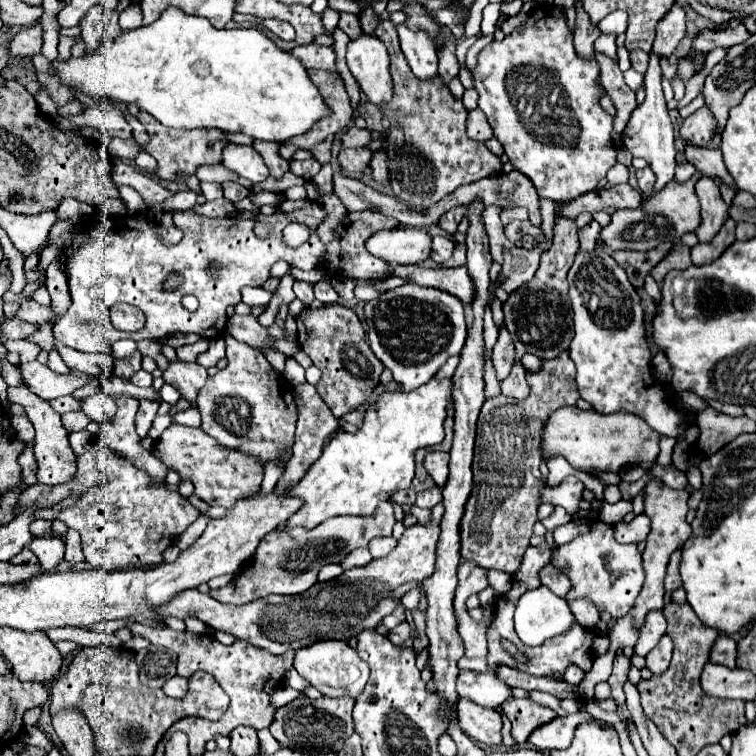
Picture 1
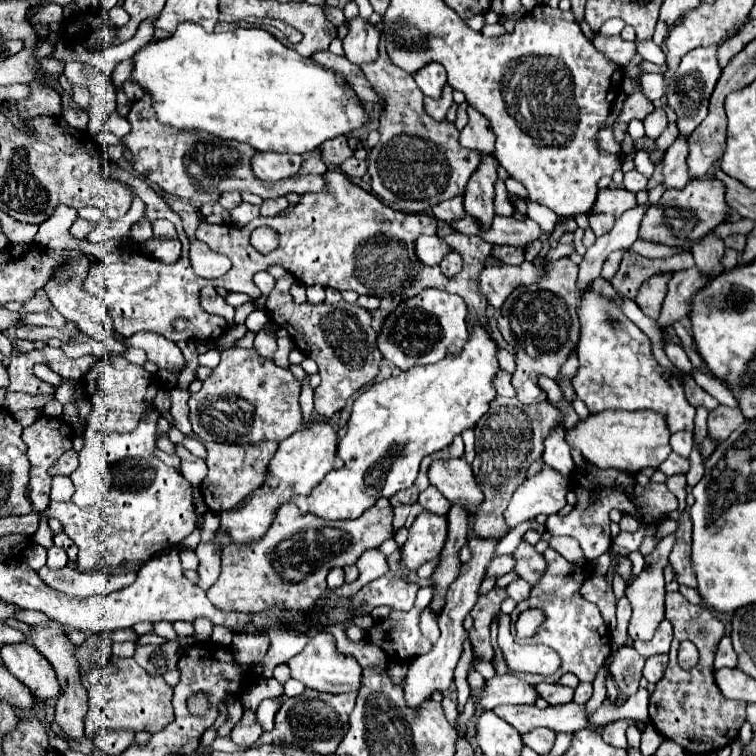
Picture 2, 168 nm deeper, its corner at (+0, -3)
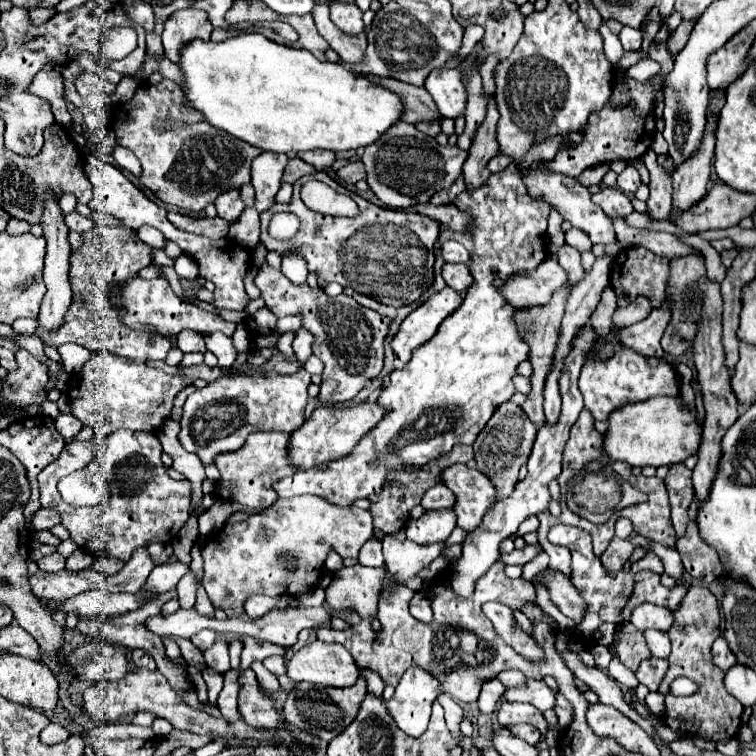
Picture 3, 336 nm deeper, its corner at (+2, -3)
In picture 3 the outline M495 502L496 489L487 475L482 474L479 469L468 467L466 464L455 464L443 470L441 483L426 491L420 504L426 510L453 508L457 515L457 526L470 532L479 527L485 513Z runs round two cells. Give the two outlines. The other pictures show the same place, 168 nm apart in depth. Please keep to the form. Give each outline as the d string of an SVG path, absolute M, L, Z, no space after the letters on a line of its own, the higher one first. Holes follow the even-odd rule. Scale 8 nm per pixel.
M455 464L443 470L441 482L456 498L452 507L457 515L457 526L466 532L479 527L487 510L496 502L496 489L479 469L466 464Z
M441 482L426 491L420 504L426 510L437 510L451 509L455 503L456 498L453 491Z

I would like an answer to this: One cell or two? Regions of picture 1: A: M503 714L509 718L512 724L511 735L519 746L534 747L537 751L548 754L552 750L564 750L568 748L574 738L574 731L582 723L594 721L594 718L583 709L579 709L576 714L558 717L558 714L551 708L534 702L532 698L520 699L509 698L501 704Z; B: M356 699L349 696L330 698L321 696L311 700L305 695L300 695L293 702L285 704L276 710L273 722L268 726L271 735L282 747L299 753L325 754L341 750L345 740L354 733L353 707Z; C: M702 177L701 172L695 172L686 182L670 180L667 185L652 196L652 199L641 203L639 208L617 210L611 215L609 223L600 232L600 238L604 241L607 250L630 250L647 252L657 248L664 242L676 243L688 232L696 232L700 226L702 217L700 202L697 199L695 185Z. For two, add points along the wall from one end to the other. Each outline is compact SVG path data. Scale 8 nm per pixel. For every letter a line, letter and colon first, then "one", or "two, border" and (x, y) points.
A: two, border (558, 717), (537, 727), (526, 739), (527, 745)
B: one
C: one

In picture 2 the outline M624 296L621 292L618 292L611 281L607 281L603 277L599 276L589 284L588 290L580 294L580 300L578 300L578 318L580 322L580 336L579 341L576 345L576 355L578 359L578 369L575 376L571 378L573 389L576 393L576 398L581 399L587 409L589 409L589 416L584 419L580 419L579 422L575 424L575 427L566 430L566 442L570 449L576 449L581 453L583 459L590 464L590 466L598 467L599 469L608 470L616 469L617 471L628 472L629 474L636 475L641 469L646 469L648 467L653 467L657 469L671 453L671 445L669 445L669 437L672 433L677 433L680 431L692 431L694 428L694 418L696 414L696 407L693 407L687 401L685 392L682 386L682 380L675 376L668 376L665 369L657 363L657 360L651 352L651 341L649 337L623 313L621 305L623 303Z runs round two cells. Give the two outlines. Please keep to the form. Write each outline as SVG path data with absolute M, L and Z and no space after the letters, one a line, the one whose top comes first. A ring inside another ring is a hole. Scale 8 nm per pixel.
M601 276L596 277L589 284L588 290L580 294L578 300L580 336L576 345L578 369L575 376L571 378L576 398L585 403L590 414L606 410L653 411L663 416L671 434L680 431L693 432L696 407L687 401L682 380L675 376L668 376L665 369L657 363L651 352L649 337L623 313L621 309L623 299L622 293L613 287L611 281Z
M606 410L580 419L575 427L566 430L566 442L576 449L590 466L616 469L636 475L641 469L657 469L671 453L671 432L660 413L653 411Z

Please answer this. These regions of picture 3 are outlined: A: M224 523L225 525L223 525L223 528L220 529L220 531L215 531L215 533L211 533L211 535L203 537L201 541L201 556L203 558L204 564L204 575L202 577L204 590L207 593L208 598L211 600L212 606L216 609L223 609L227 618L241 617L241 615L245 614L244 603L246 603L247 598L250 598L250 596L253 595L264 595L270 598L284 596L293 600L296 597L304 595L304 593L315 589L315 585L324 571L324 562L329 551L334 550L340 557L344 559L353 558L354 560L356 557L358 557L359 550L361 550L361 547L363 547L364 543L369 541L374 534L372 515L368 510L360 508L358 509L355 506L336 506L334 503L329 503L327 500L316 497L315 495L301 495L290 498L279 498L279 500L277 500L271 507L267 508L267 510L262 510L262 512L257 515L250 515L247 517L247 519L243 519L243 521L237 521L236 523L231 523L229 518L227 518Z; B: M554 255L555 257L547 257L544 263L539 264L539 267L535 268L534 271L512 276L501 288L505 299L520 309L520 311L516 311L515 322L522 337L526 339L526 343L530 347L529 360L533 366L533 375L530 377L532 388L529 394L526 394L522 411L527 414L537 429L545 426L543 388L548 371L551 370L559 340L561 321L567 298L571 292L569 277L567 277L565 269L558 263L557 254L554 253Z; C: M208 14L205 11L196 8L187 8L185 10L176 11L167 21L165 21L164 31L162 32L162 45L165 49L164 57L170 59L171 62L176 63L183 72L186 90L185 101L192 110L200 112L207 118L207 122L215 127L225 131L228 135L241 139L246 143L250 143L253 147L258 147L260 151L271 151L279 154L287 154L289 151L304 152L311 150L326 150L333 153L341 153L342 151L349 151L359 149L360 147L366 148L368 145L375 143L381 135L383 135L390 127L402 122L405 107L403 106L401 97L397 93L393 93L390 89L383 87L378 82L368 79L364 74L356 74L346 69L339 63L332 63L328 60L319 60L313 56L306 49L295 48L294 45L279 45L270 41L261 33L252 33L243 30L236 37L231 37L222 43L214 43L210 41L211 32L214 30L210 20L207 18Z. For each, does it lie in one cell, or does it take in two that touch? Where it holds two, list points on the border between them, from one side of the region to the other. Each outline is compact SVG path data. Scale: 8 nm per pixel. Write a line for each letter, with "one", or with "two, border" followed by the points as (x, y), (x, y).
A: one
B: two, border (569, 284), (560, 286), (544, 306), (523, 307), (520, 310)
C: two, border (209, 40), (202, 40), (200, 38), (191, 40), (179, 52), (180, 65)

